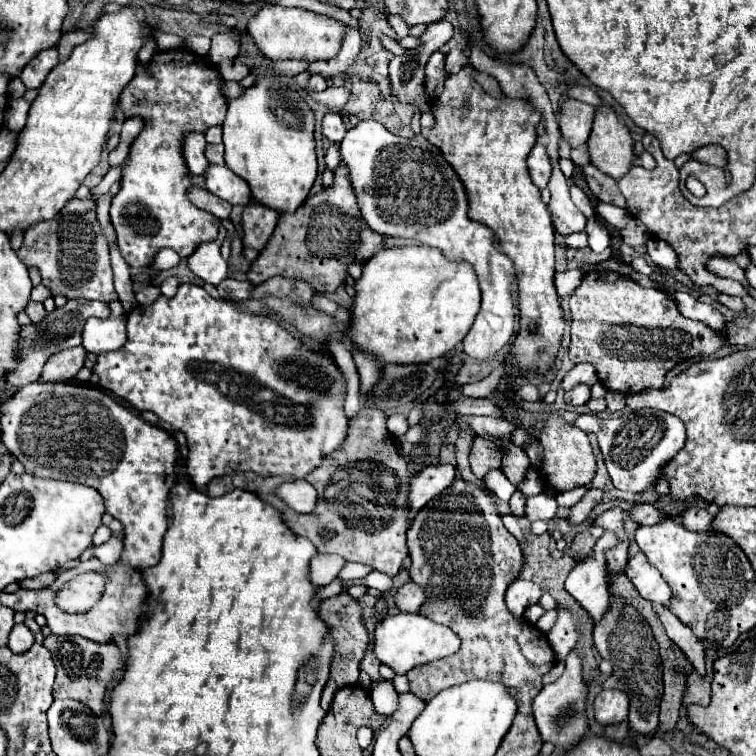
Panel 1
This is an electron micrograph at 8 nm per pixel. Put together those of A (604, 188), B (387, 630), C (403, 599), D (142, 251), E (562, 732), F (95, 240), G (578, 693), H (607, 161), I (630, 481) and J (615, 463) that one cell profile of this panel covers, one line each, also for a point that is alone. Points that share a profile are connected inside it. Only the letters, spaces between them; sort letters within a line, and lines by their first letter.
A
B
C
D
E G
F
H
I J

